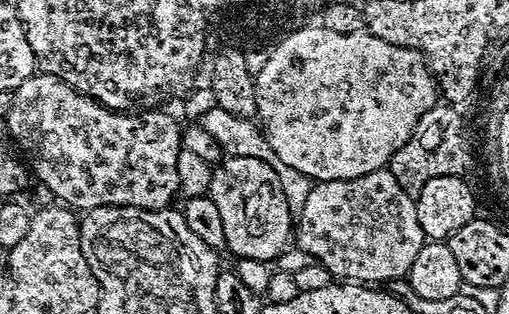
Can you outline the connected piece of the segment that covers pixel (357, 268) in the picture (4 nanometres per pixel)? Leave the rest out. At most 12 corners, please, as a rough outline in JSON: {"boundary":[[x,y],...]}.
{"boundary":[[387,169],[313,182],[294,243],[337,280],[405,278],[425,241]]}

